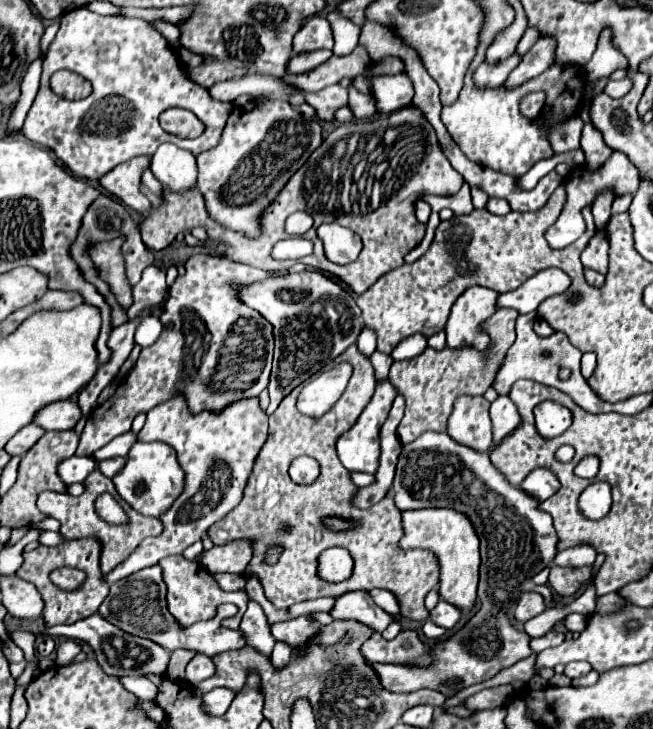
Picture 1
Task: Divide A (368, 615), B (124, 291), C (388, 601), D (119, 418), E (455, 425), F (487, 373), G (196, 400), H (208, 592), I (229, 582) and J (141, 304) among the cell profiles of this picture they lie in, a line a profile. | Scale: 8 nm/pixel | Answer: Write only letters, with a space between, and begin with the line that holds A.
A
B
C
D G
E
F
H
I
J

